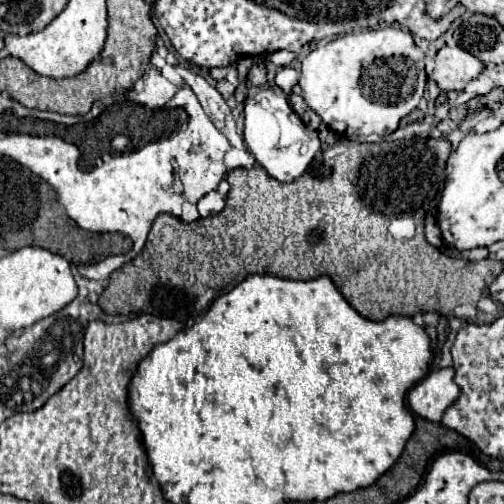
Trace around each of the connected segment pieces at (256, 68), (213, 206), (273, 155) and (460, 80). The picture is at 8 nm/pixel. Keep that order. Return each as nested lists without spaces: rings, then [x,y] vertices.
[[[258,58],[256,64],[248,72],[248,82],[252,86],[266,86],[266,70],[264,70],[264,60]]]
[[[218,190],[208,192],[208,194],[198,202],[198,212],[200,212],[200,216],[206,218],[206,216],[214,216],[214,214],[222,212],[222,210],[224,210],[224,200],[226,200],[226,198],[224,198]]]
[[[260,88],[244,102],[244,142],[258,164],[278,182],[294,182],[304,174],[314,156],[320,152],[320,140],[314,130],[304,126],[288,104],[282,88]]]
[[[444,46],[436,54],[436,66],[434,66],[434,72],[430,78],[444,92],[450,92],[450,90],[460,92],[482,70],[484,70],[484,64],[476,56],[464,52],[458,46]]]

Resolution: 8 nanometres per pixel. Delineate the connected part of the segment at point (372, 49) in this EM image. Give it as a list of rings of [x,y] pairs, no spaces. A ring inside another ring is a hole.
[[[382,28],[382,30],[366,30],[360,34],[348,34],[342,38],[336,38],[328,42],[326,46],[320,46],[312,50],[302,60],[302,76],[300,76],[300,88],[304,102],[338,134],[352,138],[352,136],[368,136],[378,134],[386,136],[396,130],[400,118],[410,114],[426,86],[426,72],[422,68],[424,54],[414,44],[410,32],[402,28]]]

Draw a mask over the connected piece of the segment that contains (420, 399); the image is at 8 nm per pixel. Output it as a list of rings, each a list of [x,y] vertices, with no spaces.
[[[454,368],[432,370],[408,392],[408,406],[414,414],[440,422],[444,410],[460,396],[460,388],[454,382]]]

